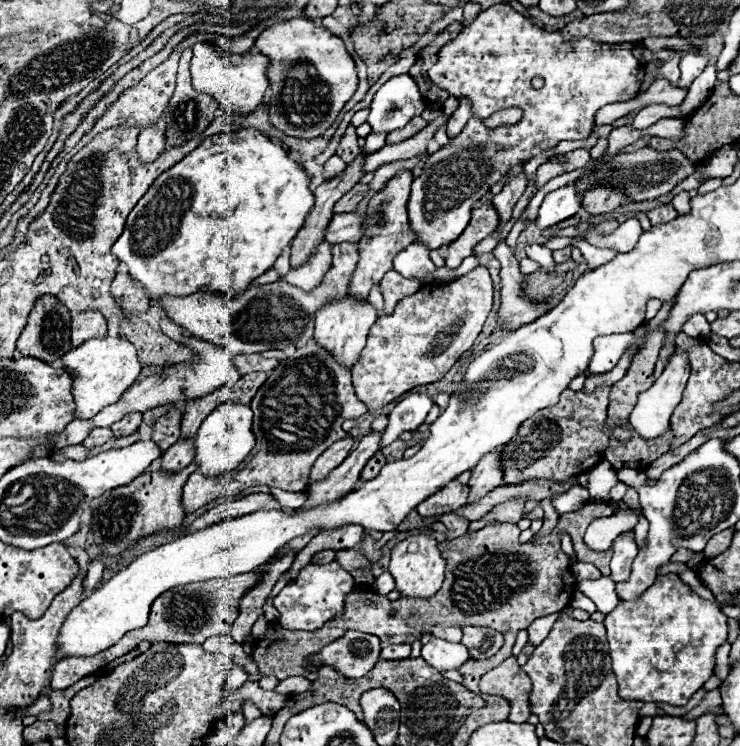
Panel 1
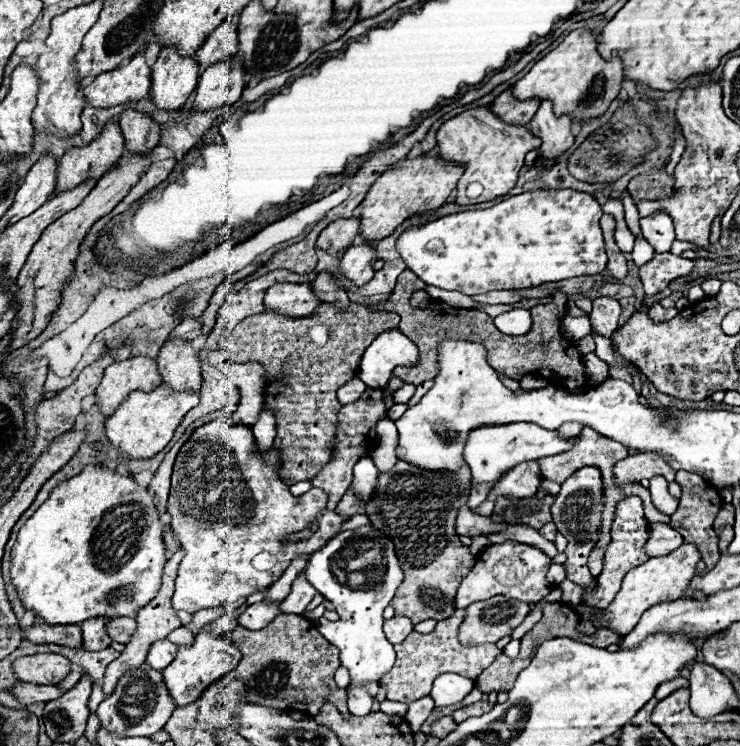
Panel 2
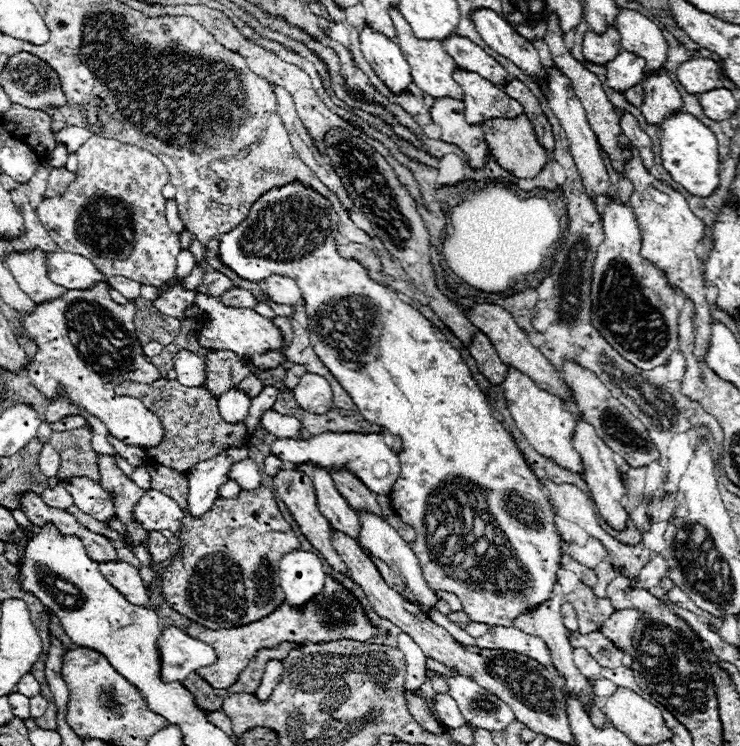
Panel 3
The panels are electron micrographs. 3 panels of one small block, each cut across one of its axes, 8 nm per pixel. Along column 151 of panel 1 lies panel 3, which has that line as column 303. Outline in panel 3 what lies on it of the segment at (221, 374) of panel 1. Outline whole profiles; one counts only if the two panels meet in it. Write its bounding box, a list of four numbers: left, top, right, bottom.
[294,374,334,414]

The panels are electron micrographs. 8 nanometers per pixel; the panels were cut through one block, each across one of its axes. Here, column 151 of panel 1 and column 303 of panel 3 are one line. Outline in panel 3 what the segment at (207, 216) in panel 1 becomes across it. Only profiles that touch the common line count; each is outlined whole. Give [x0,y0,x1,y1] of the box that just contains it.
[218,182,562,626]

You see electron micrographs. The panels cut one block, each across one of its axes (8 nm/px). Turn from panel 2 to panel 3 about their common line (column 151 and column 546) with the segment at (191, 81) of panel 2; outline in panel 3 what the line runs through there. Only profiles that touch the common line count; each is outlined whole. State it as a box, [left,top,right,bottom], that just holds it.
[546,70,614,202]

